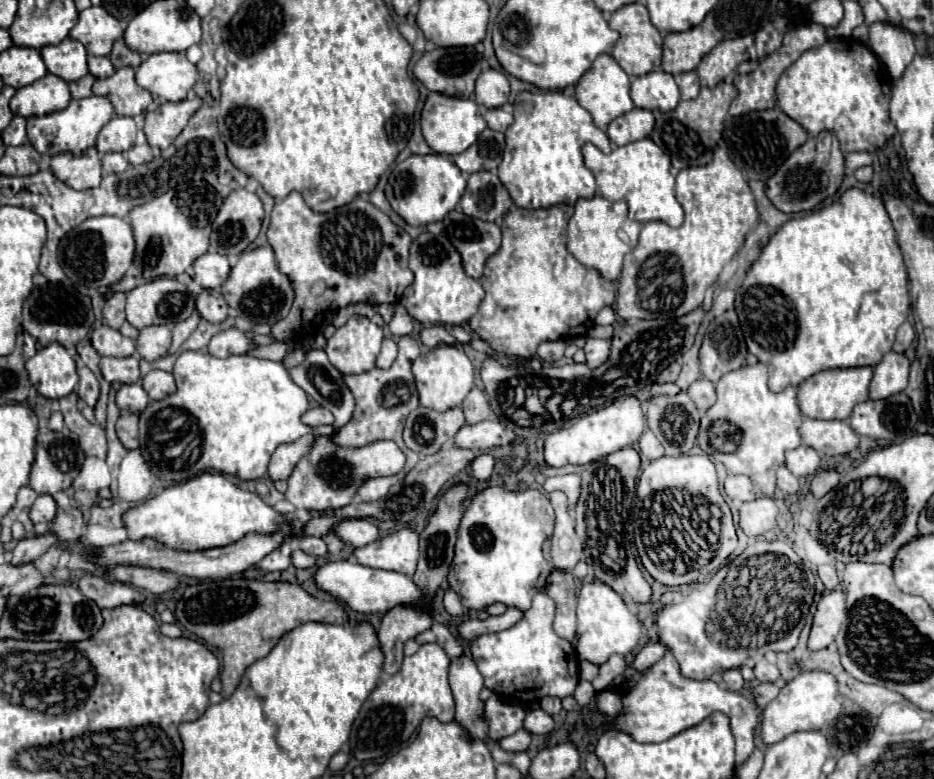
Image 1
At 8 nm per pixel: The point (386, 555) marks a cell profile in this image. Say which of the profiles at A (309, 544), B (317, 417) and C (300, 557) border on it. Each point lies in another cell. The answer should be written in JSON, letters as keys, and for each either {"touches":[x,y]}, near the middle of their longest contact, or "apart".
{"A":"apart","B":"apart","C":"apart"}

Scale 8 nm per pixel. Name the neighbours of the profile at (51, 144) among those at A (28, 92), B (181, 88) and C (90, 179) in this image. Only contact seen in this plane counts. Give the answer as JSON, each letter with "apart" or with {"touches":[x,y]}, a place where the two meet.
{"A":{"touches":[49,113]},"B":"apart","C":{"touches":[70,152]}}

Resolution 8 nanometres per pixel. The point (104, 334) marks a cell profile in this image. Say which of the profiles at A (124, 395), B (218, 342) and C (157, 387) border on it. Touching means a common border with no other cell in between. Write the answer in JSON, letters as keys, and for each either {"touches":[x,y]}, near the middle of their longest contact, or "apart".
{"A":"apart","B":"apart","C":"apart"}

